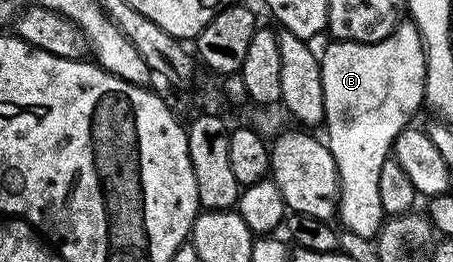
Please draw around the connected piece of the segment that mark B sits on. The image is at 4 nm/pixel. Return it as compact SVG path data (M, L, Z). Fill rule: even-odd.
M402 20L397 27L378 42L330 41L325 54L320 55L323 72L323 104L325 105L324 125L329 126L327 145L337 165L341 181L339 199L339 222L351 233L373 240L385 222L387 215L379 200L379 172L383 164L390 161L393 142L401 131L410 125L417 109L425 102L425 43L411 20Z

